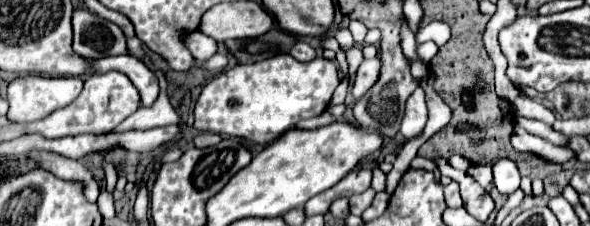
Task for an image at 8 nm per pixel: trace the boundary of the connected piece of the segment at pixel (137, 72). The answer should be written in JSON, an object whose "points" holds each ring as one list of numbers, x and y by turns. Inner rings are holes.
{"points":[[127,55,103,57,103,59,97,59,97,61,91,61,91,65,95,67,97,73,107,73,107,71,125,73,135,83,135,87,139,89,143,107,151,107,157,101,157,97,159,97,159,79,145,63,137,61,135,57,127,57]]}

